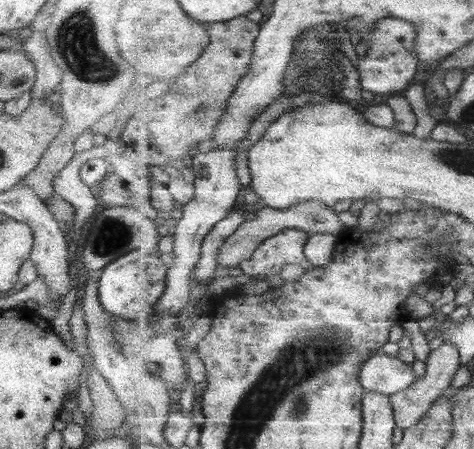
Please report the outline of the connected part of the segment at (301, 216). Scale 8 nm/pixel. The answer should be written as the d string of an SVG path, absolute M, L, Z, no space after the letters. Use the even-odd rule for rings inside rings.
M311 200L310 202L299 202L297 205L288 207L286 210L277 209L271 206L262 205L256 210L254 220L248 220L239 229L227 238L225 245L219 250L217 256L217 273L222 274L228 271L228 268L237 268L243 264L243 261L253 259L255 251L259 245L267 239L288 229L298 229L306 231L309 236L315 234L331 234L340 236L346 232L347 227L339 221L337 212L333 211L333 206L328 206L321 200Z

